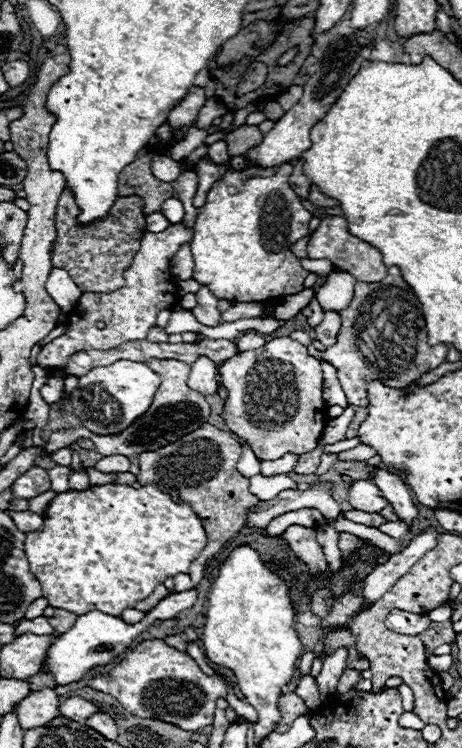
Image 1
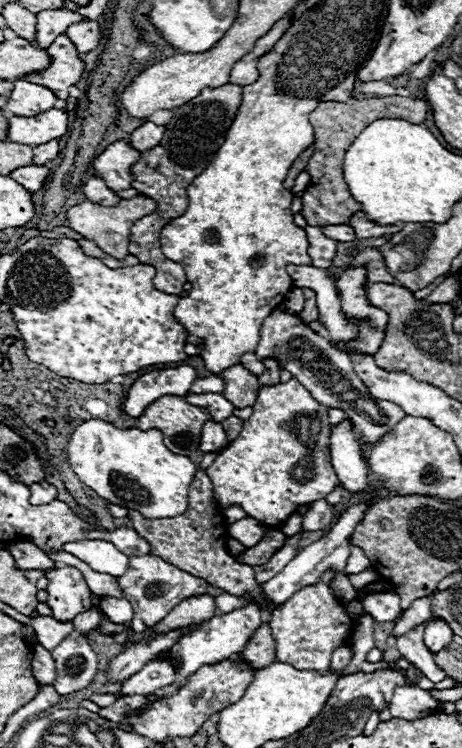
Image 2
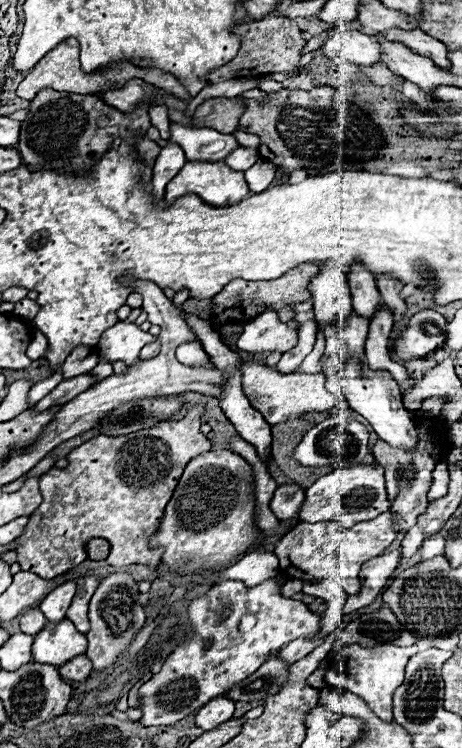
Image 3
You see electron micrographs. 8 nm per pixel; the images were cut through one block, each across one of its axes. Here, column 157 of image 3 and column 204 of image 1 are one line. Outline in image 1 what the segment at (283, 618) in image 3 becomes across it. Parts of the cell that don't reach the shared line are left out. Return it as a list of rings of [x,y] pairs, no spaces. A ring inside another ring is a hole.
[[[164,640],[138,644],[114,670],[104,676],[94,676],[90,688],[114,696],[128,712],[140,718],[164,720],[188,732],[210,726],[214,720],[214,700],[226,696],[226,682],[222,678],[206,676],[188,654],[174,650]]]

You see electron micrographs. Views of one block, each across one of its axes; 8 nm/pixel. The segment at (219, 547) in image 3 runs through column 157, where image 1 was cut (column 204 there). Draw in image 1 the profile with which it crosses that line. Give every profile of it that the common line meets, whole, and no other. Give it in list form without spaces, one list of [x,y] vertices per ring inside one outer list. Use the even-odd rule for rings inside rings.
[[[92,486],[88,490],[68,494],[56,494],[44,514],[44,530],[26,534],[26,556],[32,574],[44,586],[44,598],[52,608],[62,608],[74,614],[86,614],[92,610],[120,616],[126,608],[134,608],[134,602],[144,600],[156,584],[168,576],[188,574],[190,564],[204,550],[208,538],[200,518],[190,506],[174,504],[168,494],[162,494],[156,486],[132,488],[132,486]]]

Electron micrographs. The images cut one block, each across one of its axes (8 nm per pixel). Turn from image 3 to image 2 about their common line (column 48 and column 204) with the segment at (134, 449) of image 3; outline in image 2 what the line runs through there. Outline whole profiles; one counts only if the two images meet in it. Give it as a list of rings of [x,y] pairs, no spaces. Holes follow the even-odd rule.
[[[206,470],[196,472],[192,486],[190,486],[190,492],[188,492],[188,510],[184,514],[174,516],[174,518],[150,520],[150,518],[144,518],[136,510],[128,510],[128,518],[132,522],[132,528],[144,540],[148,540],[154,556],[160,556],[164,562],[174,564],[180,570],[186,570],[194,576],[204,578],[206,582],[210,582],[216,588],[226,590],[228,594],[242,596],[242,594],[250,592],[256,598],[260,598],[260,588],[258,588],[256,578],[254,578],[254,568],[244,566],[240,562],[234,562],[234,558],[226,550],[228,522],[226,522],[220,506],[216,506],[216,502],[214,502],[212,482],[210,482]]]

